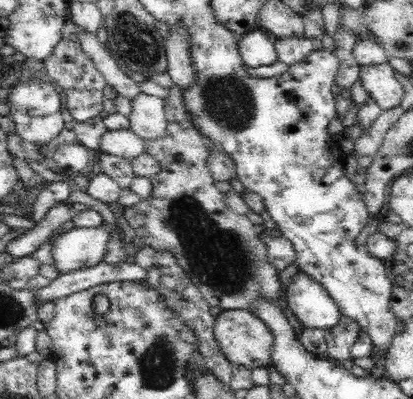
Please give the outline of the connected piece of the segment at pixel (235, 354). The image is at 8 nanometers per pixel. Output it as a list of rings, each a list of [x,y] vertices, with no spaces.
[[[249,310],[221,311],[214,322],[214,336],[226,359],[239,367],[254,369],[271,365],[271,349],[275,339],[269,327]]]

